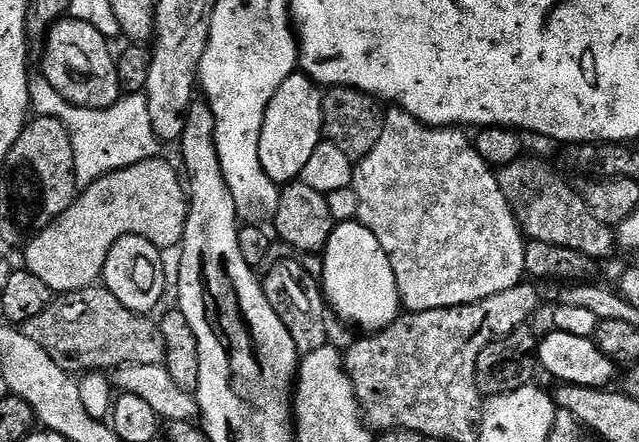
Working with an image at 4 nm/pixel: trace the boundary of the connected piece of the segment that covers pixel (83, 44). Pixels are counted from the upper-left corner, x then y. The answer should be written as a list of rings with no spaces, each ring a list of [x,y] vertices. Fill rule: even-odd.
[[[72,17],[63,18],[49,28],[49,36],[45,39],[45,58],[39,63],[40,74],[44,75],[47,81],[51,81],[51,85],[55,85],[57,92],[68,103],[87,109],[107,109],[115,105],[123,95],[117,76],[117,61],[114,52],[109,52],[109,47],[110,40],[106,39],[103,33],[99,33],[99,29],[87,25],[87,21],[79,21]]]

